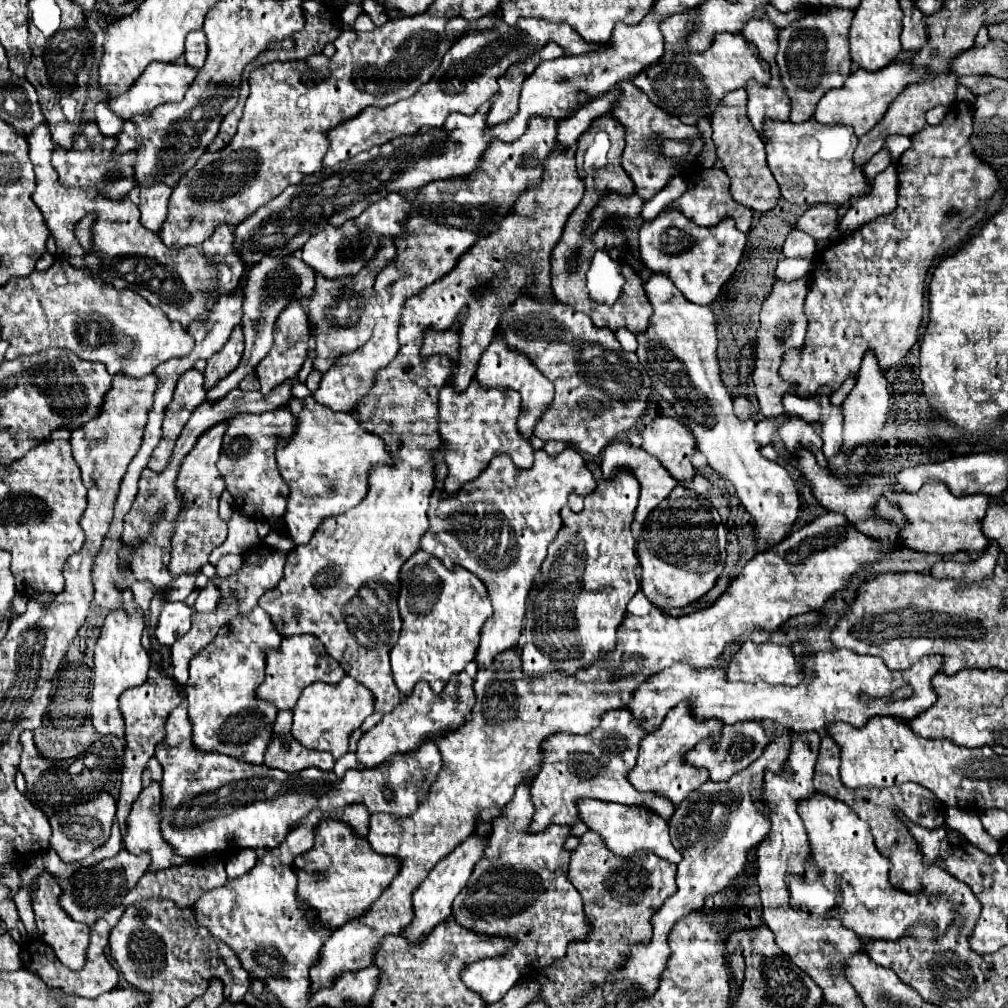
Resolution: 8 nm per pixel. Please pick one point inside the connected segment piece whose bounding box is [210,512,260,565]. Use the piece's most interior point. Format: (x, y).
(242, 536)

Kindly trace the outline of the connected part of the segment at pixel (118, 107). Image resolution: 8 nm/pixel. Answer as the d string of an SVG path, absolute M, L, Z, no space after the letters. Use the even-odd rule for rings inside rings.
M154 62L150 64L150 68L146 68L146 72L142 72L142 76L128 88L128 92L124 92L122 96L118 96L118 100L108 100L108 106L122 118L130 120L130 116L136 114L150 114L156 106L166 104L166 102L180 102L184 98L184 90L188 88L188 84L194 80L194 76L198 74L196 68L188 66L188 64L162 64L162 62Z

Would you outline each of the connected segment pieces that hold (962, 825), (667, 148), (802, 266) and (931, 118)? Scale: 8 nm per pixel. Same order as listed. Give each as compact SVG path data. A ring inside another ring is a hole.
M948 808L946 810L946 826L962 832L966 836L966 840L970 840L974 846L978 846L980 850L984 850L990 856L998 854L998 850L1000 850L1000 842L996 838L992 838L984 830L980 818L970 812L962 812L958 808Z
M664 142L664 156L668 158L682 158L688 152L686 142Z
M784 258L778 262L776 270L774 270L774 278L776 280L796 280L796 278L802 278L810 272L810 260L790 260L790 258Z
M938 105L926 113L926 121L929 125L938 125L943 121L947 113L947 108L942 105Z

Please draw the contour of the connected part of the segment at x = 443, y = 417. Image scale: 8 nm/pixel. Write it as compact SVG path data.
M476 378L464 392L458 392L450 384L442 388L438 432L446 444L448 478L444 482L444 496L456 494L466 482L474 480L496 454L508 454L518 468L530 468L534 450L528 440L522 440L516 428L518 408L518 392L510 392L508 388L484 388Z

